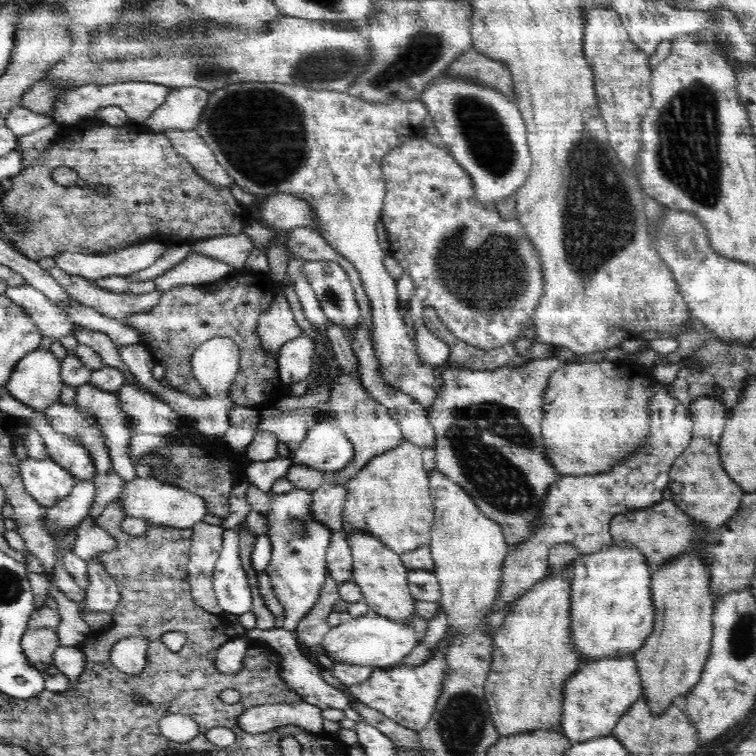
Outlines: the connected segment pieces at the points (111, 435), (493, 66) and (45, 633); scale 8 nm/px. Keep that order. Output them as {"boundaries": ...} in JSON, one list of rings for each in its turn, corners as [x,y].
{"boundaries":[[[[88,382],[77,388],[74,403],[76,403],[78,411],[88,413],[90,419],[92,419],[92,425],[96,425],[96,427],[102,431],[114,470],[125,481],[134,481],[134,478],[137,478],[138,476],[135,473],[132,455],[130,455],[130,442],[135,436],[135,433],[132,431],[132,423],[130,423],[128,415],[126,415],[126,413],[122,411],[122,407],[120,407],[118,393],[102,390]]],[[[473,48],[462,52],[445,71],[450,77],[460,77],[464,79],[472,79],[472,81],[484,83],[498,91],[502,91],[504,95],[513,100],[513,80],[509,68],[498,62],[490,60]]],[[[38,628],[38,630],[27,630],[20,640],[30,667],[38,669],[44,678],[52,676],[55,670],[53,655],[58,648],[58,639],[56,630]]]]}

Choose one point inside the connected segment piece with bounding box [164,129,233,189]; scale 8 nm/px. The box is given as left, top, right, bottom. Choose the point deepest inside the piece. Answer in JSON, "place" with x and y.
{"place":[189,144]}

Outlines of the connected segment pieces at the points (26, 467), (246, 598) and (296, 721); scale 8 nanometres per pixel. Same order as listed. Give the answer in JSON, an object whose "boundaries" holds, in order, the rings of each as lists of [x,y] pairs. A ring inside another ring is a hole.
{"boundaries":[[[[47,457],[19,460],[19,469],[26,491],[45,508],[70,494],[78,481],[70,471]]],[[[225,529],[219,557],[213,572],[213,589],[222,610],[232,614],[246,614],[253,600],[246,571],[239,555],[239,534],[235,529]]],[[[300,702],[297,704],[264,704],[260,706],[254,706],[249,710],[246,710],[242,716],[237,718],[238,726],[248,734],[260,734],[272,729],[278,729],[282,725],[296,725],[300,726],[306,731],[311,733],[324,734],[324,716],[322,716],[322,710],[316,706],[307,704],[306,702]]]]}

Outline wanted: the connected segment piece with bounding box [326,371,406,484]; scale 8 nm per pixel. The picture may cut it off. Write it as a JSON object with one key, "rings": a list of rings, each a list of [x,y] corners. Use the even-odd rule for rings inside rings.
{"rings":[[[342,371],[336,382],[331,386],[327,410],[333,416],[334,425],[342,429],[346,439],[350,440],[354,447],[354,456],[346,466],[336,471],[330,481],[346,484],[366,463],[375,456],[390,450],[392,447],[406,440],[400,431],[400,427],[392,417],[389,410],[375,401],[362,386],[361,380],[352,375],[350,371]]]}

